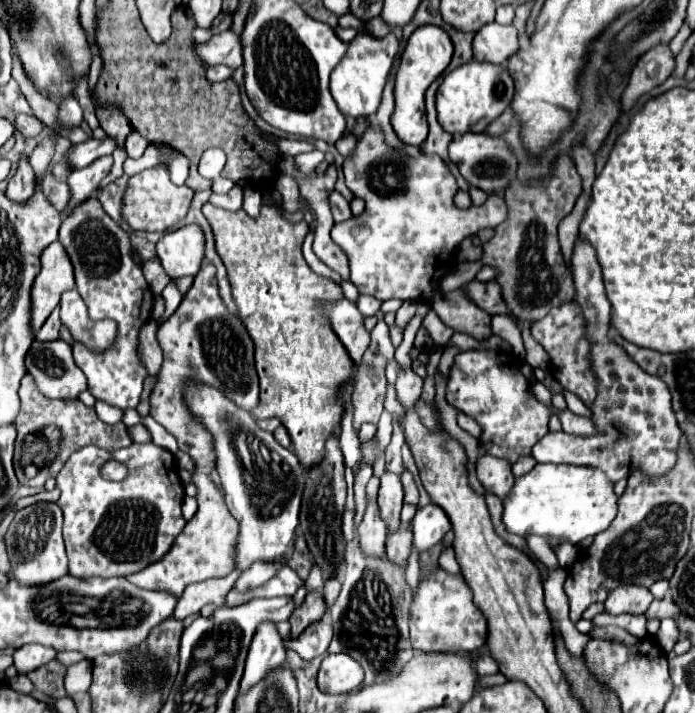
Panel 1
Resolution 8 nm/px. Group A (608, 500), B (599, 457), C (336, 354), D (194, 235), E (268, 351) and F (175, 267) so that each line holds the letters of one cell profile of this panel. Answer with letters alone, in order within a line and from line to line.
A
B
C E
D F

